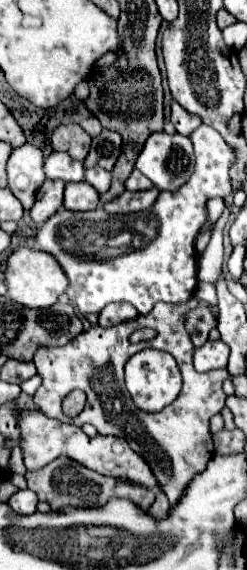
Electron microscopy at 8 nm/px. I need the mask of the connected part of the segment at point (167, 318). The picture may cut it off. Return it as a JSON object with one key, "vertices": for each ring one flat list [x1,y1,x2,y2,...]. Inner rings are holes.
{"vertices":[[194,296,174,306,158,302,150,314,138,316,132,322,124,322,112,328,92,326,62,348,40,348,34,354,34,366,38,370,38,376,42,378,42,384,34,394,34,404,38,406,38,410,44,412,48,418,56,418,60,422,76,426,88,422,100,434,124,438,130,444,130,448,136,450,148,462,170,504,178,502,194,474,202,472,206,468,206,462,214,456,208,420,224,408,226,398,222,382,228,378,228,370,198,372,192,364,194,346,190,342,190,334,186,334,184,314,194,306,198,306,198,298],[138,326,150,326,158,332,158,336,148,342,130,344,128,336],[142,348,170,352,182,370,182,392,170,406,154,414,136,408,130,398,130,392,124,386,124,364,132,354,136,354],[74,388,82,388,88,394,88,402,76,418,66,418,62,414,62,398]]}

